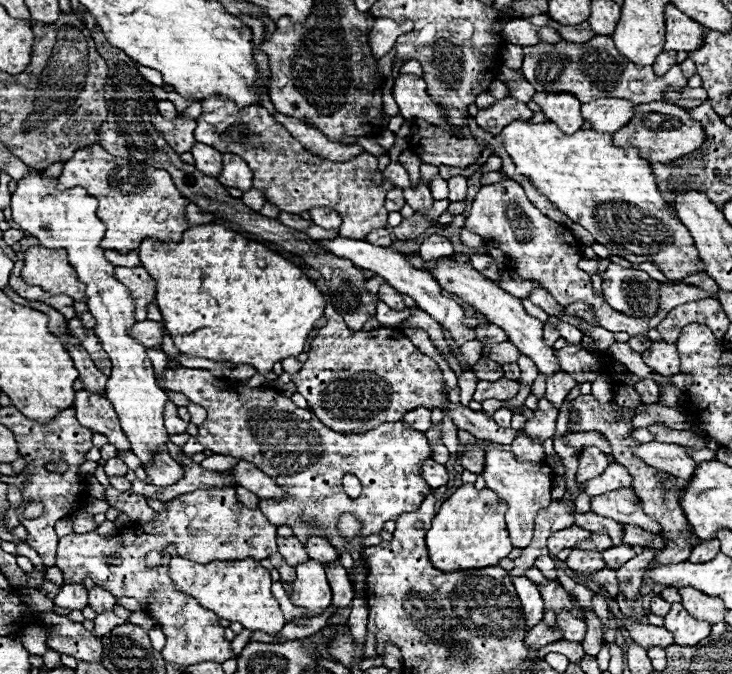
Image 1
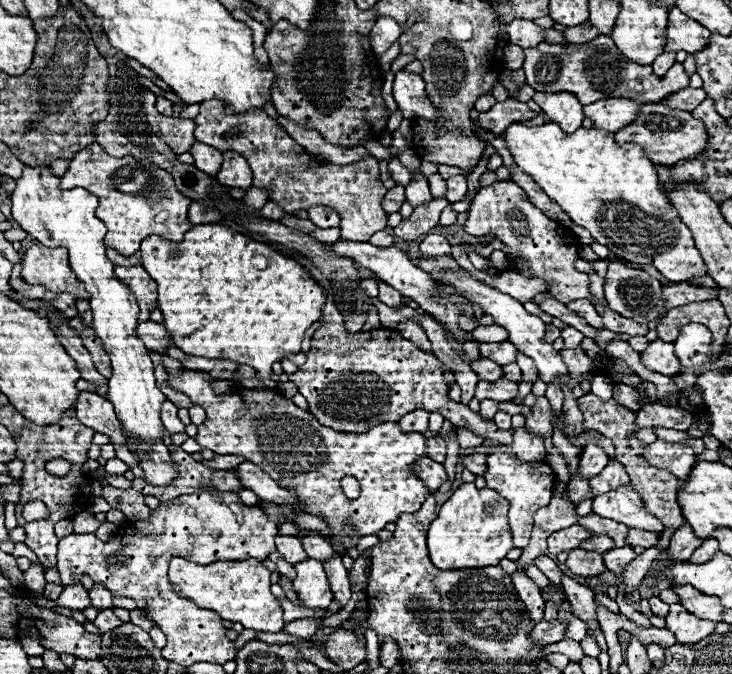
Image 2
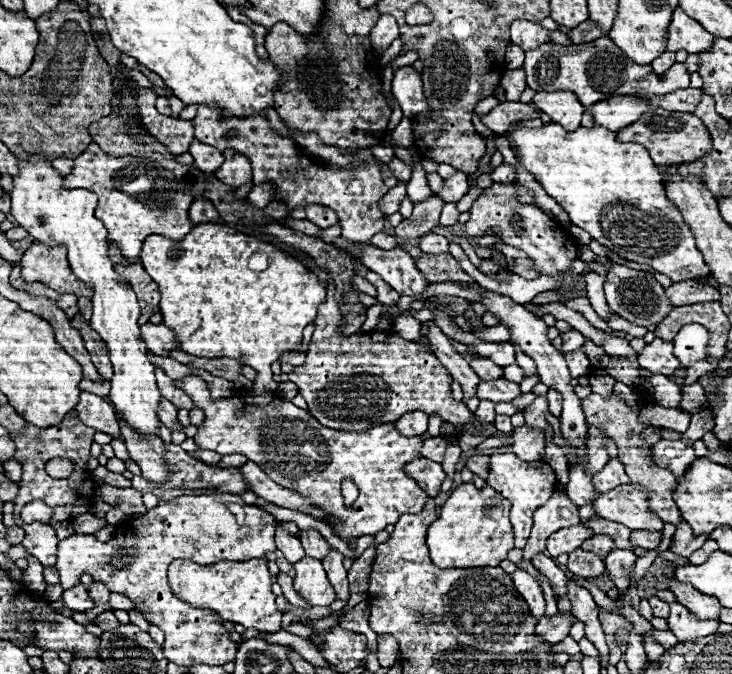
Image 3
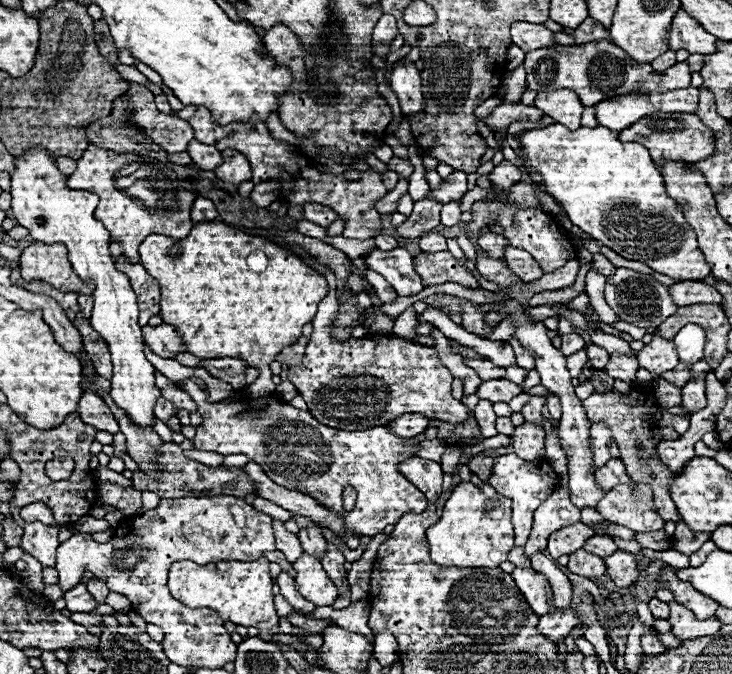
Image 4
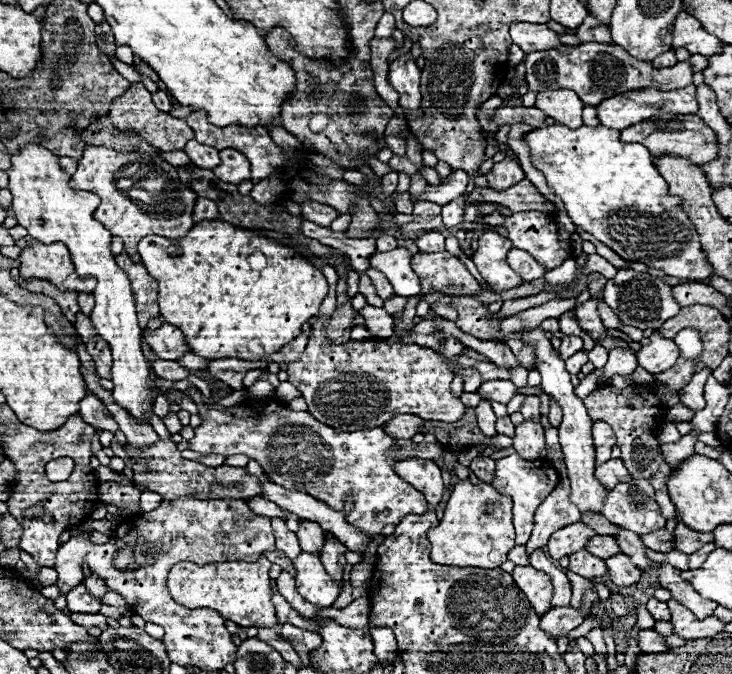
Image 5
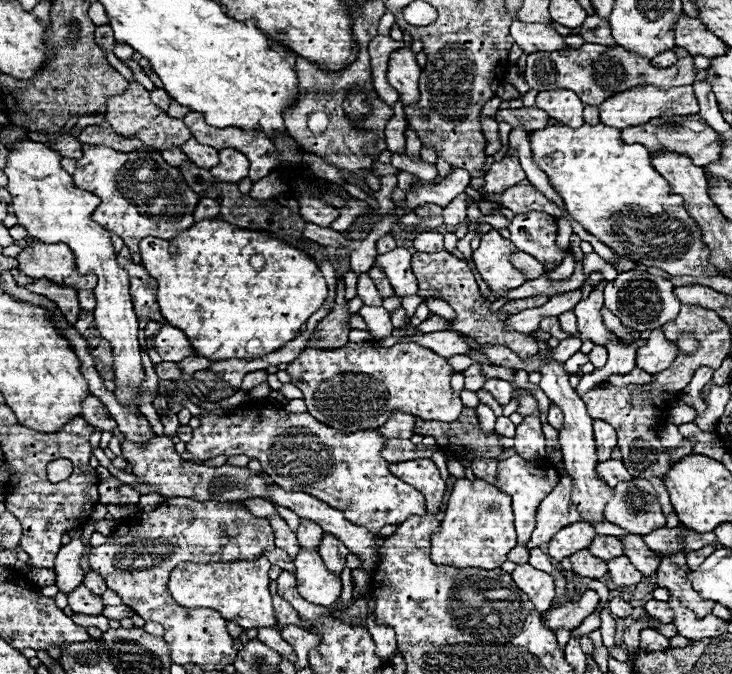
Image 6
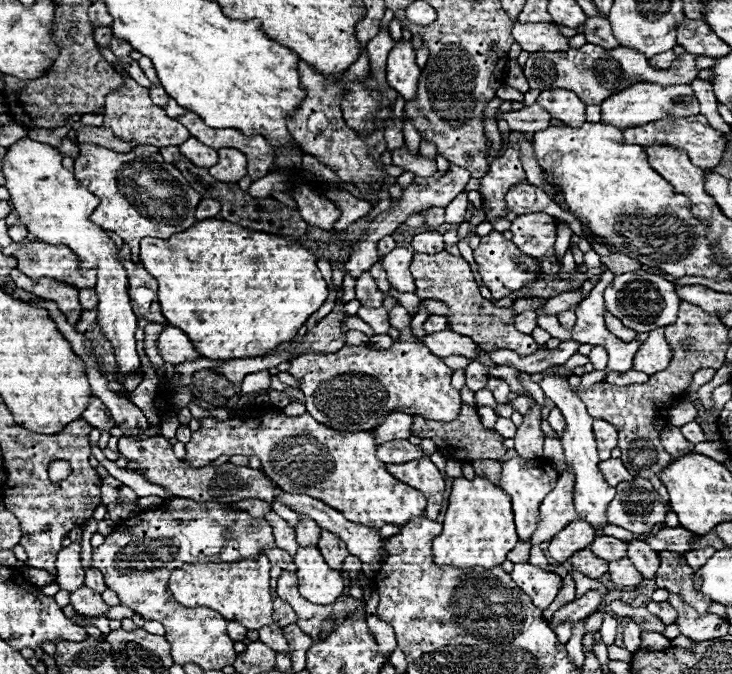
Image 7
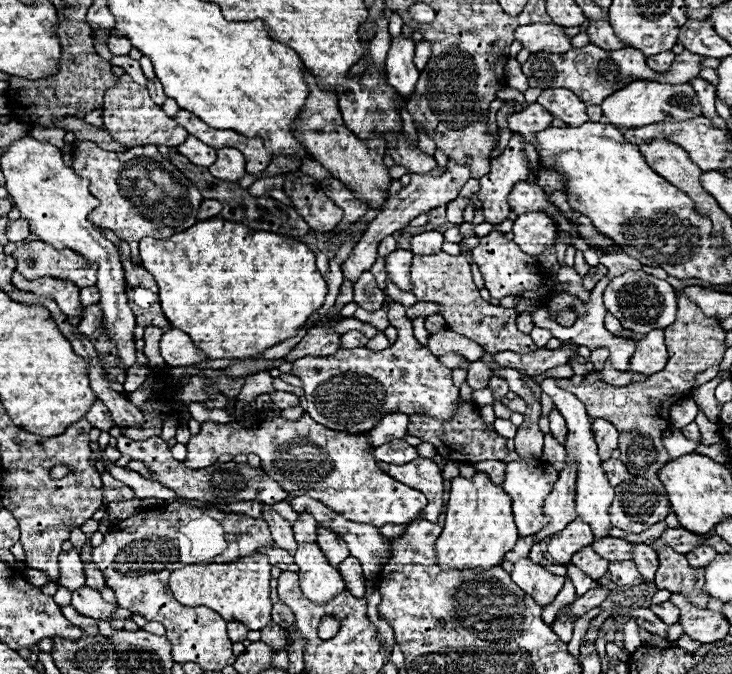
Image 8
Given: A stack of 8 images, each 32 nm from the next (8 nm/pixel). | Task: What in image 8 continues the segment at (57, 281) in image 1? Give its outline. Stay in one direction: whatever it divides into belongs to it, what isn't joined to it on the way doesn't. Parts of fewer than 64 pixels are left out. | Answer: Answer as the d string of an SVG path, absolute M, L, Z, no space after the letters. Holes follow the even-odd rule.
M34 240L20 244L12 252L12 256L18 260L16 270L28 280L52 276L72 282L78 288L88 288L96 284L96 266L88 268L86 262L68 248L58 250L50 244Z

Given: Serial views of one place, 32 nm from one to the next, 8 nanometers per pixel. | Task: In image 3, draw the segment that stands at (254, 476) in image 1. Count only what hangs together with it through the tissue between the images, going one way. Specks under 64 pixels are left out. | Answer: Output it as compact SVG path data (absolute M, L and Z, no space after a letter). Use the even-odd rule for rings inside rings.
M246 462L240 466L240 472L248 484L248 488L262 500L266 502L272 502L276 506L282 506L282 508L290 508L290 510L296 510L296 512L304 512L304 514L310 514L314 518L320 518L320 520L326 520L326 514L316 510L304 496L288 490L288 488L282 488L278 486L274 480L270 480L256 464L252 462Z

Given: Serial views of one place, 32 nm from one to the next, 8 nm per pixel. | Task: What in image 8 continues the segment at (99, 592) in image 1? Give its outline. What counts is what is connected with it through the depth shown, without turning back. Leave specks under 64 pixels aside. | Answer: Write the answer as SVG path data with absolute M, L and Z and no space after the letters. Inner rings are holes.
M86 564L84 570L86 570L86 586L90 586L90 588L100 592L106 586L104 578L102 578L102 572L94 564Z

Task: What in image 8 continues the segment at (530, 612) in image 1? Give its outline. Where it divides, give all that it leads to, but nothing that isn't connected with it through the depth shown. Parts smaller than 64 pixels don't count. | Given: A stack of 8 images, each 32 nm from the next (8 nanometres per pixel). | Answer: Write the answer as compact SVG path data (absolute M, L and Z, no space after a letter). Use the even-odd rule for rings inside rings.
M530 558L516 562L510 576L542 608L546 608L554 600L554 596L560 592L566 579L565 576L556 576L548 572L538 564L532 564Z

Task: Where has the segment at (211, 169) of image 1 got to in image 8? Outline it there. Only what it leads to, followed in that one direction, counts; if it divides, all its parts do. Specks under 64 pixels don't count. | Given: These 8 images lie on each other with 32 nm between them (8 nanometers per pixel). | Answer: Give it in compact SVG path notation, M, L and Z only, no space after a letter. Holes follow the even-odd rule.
M188 136L188 140L178 146L178 152L182 156L186 156L188 160L192 160L192 164L212 166L216 162L216 150L210 148L210 146L206 146L206 144L202 144L194 136Z

